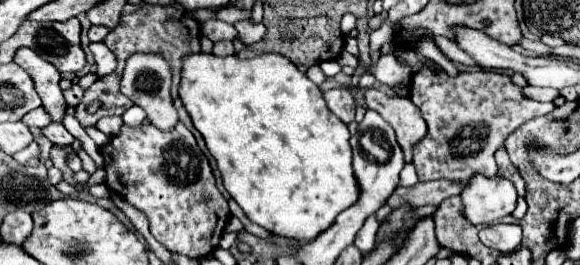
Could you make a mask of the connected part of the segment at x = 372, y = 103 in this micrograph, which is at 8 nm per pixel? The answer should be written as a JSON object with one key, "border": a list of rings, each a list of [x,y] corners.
{"border":[[[366,89],[364,99],[370,109],[378,111],[394,127],[404,159],[410,161],[412,145],[426,135],[426,121],[420,109],[408,97],[388,97],[380,89]]]}

